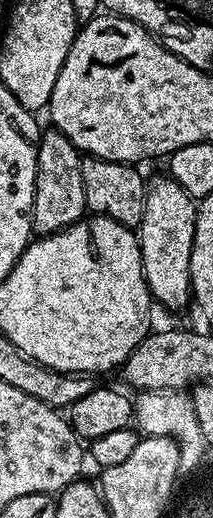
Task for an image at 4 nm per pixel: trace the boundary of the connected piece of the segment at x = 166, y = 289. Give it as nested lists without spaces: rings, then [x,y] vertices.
[[[161,174],[154,180],[148,181],[145,189],[145,213],[139,225],[139,239],[141,242],[141,265],[145,275],[145,284],[149,288],[149,295],[165,308],[177,312],[191,304],[191,289],[189,287],[189,271],[191,270],[191,250],[195,242],[195,222],[197,221],[197,204],[194,197],[179,186],[169,175]]]

